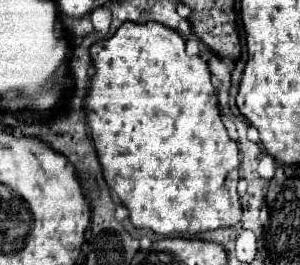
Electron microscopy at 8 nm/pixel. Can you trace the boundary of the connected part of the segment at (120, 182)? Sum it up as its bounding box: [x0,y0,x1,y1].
[84,21,242,235]

